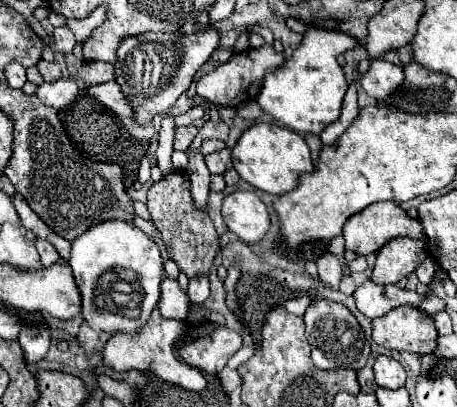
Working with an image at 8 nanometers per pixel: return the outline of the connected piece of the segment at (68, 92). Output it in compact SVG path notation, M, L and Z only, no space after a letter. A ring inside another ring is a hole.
M61 77L55 83L43 83L37 89L37 97L39 97L41 103L61 111L61 109L69 107L79 97L79 87L77 87L77 83L73 79Z

